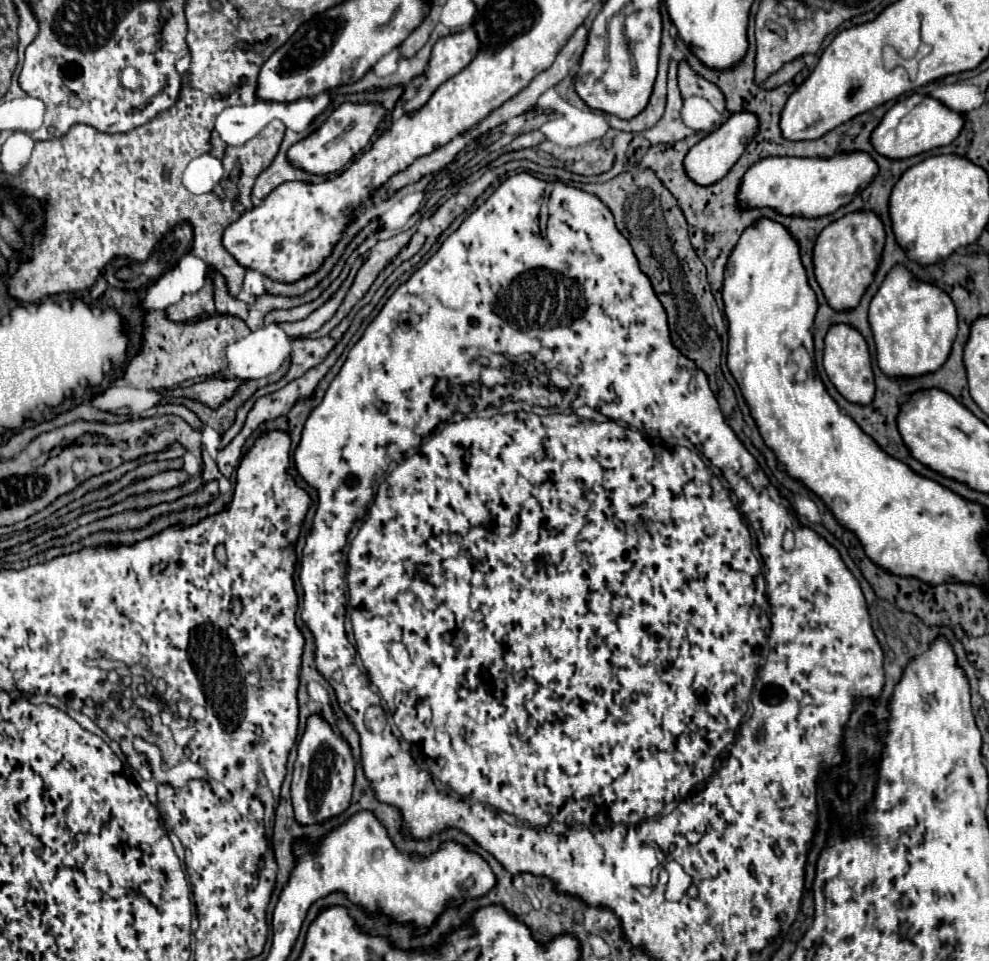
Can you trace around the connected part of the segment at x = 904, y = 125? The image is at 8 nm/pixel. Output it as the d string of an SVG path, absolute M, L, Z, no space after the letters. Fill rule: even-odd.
M913 93L909 97L899 99L881 119L881 123L871 133L871 145L873 149L887 157L887 159L905 159L913 157L925 151L931 151L935 147L949 145L963 129L963 117L951 109L947 109L941 101L923 95Z

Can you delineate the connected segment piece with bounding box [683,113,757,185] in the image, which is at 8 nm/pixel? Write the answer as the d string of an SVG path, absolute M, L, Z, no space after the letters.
M735 113L717 131L709 133L705 139L701 139L697 145L689 149L689 153L683 159L685 173L697 185L713 185L721 181L735 165L735 161L743 155L745 145L753 139L753 133L757 133L757 117L753 117L753 113Z

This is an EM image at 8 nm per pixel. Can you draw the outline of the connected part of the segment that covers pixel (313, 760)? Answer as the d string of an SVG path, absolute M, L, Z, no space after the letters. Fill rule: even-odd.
M311 715L305 727L305 735L299 741L299 755L295 761L293 781L291 781L291 803L295 809L295 821L303 827L315 823L327 823L329 819L341 815L351 805L353 791L353 757L349 745L341 741L319 715Z

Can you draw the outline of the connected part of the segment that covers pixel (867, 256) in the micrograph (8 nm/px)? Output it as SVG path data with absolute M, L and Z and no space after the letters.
M849 213L821 231L813 247L813 267L815 279L831 309L849 311L859 305L863 293L873 283L873 273L881 261L883 243L885 229L875 213Z

